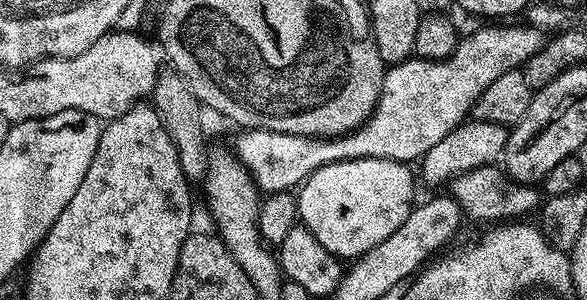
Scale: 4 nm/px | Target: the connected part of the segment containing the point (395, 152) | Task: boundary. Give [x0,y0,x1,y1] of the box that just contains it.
[235,26,545,194]

